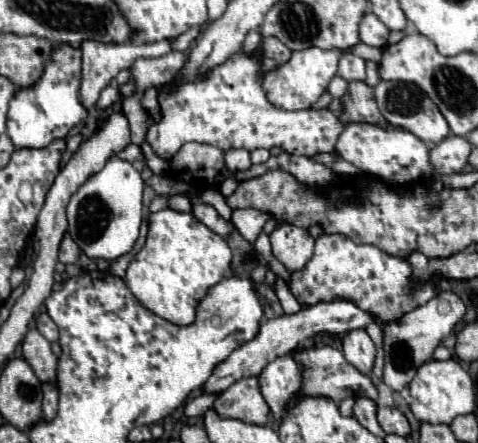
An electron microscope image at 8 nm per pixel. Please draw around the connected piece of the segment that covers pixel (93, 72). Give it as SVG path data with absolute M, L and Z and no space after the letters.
M163 39L155 43L143 43L143 45L99 45L99 41L85 41L81 45L83 53L83 67L81 67L81 87L79 87L79 101L85 109L91 109L97 103L97 97L103 87L109 85L109 81L123 69L131 69L137 59L155 59L163 57L171 51L175 39Z

